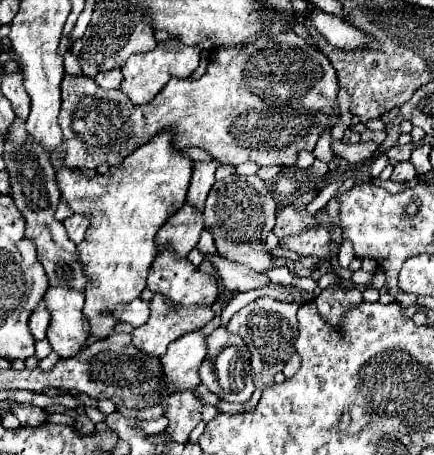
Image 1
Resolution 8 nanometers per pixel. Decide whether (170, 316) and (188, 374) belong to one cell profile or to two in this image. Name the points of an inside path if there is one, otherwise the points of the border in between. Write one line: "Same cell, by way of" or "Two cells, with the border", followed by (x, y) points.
Two cells, with the border (161, 357), (165, 355), (170, 343), (183, 337), (186, 333), (201, 330)

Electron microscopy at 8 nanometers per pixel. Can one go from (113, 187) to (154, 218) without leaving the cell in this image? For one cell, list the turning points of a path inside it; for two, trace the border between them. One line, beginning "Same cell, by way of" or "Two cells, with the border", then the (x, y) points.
Same cell, by way of (116, 194), (142, 203)

